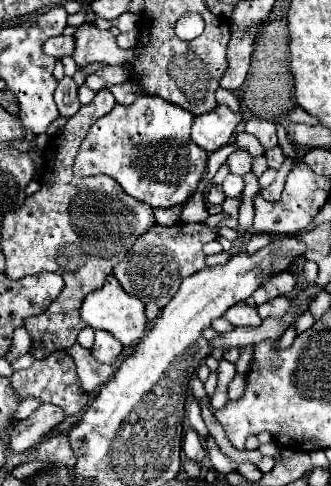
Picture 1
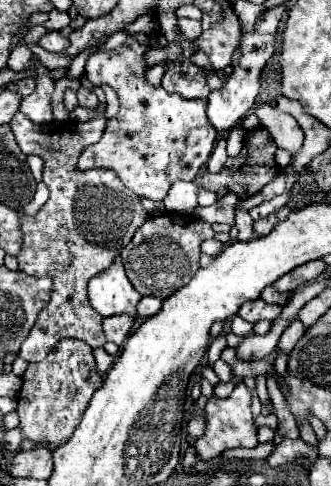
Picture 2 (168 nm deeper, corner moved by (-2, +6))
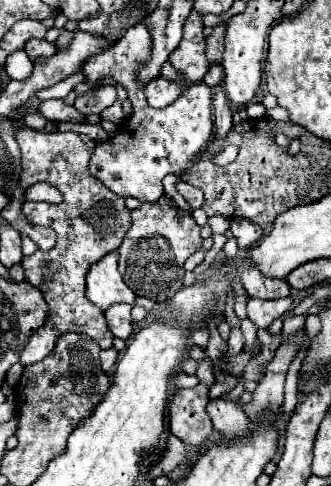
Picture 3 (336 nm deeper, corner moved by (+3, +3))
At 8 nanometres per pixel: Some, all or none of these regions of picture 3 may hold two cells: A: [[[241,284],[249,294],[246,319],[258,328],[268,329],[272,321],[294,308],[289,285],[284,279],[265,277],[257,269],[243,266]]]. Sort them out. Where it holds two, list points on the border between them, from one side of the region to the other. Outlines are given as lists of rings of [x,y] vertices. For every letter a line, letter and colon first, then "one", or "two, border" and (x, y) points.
A: two, border (288, 296), (274, 299), (250, 298)

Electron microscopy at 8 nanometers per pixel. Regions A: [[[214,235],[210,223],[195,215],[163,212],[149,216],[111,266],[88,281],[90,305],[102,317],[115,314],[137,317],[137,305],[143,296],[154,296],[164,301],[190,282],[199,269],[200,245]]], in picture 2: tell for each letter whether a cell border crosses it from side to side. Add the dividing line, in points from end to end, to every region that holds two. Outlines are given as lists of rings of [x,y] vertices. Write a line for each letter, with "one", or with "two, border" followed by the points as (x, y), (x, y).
A: two, border (121, 255), (121, 262), (127, 279), (142, 296)

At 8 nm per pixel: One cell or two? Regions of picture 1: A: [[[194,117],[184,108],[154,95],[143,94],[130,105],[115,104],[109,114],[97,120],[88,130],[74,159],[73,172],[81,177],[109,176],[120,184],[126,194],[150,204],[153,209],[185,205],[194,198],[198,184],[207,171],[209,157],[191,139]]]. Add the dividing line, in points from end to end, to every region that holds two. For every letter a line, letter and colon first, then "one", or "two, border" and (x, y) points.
A: one

